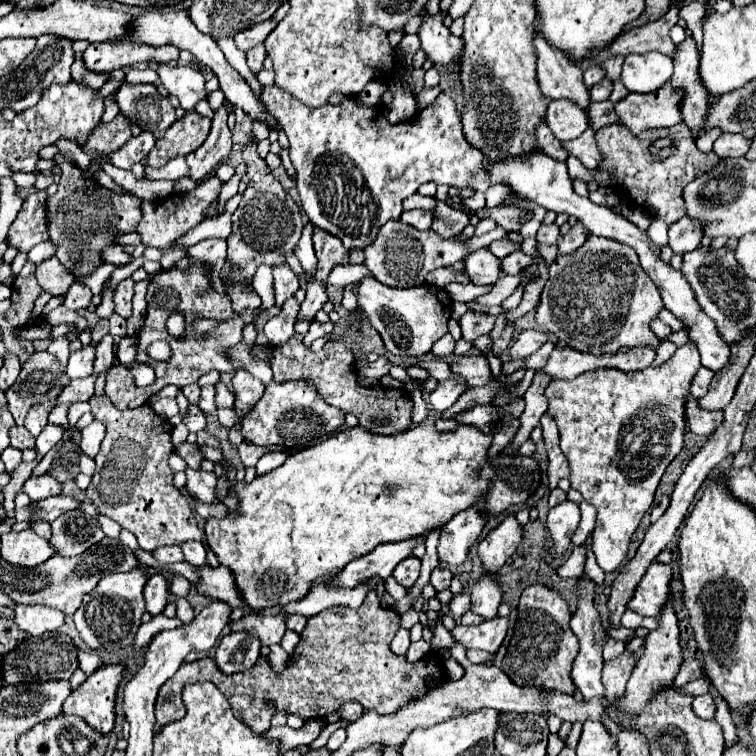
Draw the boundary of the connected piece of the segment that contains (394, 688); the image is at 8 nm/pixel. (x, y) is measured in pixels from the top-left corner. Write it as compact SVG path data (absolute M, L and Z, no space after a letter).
M368 590L366 600L360 608L348 608L348 606L334 606L328 608L316 616L308 618L306 628L300 634L300 642L294 648L292 656L288 658L288 666L284 672L274 674L272 666L268 662L268 658L258 658L258 662L244 672L236 672L226 676L224 672L220 672L220 668L216 666L216 662L212 658L202 658L202 660L194 660L194 662L184 662L176 676L172 676L172 680L168 680L168 684L164 684L164 688L160 688L160 696L156 700L156 724L154 730L160 730L164 724L176 722L180 718L186 716L186 708L182 702L182 690L186 684L196 684L202 680L214 682L216 688L226 696L226 700L230 702L234 716L238 720L242 720L252 732L262 734L266 732L266 728L270 726L270 718L264 710L264 700L274 700L276 702L276 710L288 714L298 714L304 720L310 718L326 718L328 714L336 712L342 706L342 700L354 700L360 702L366 710L374 710L378 714L392 714L396 710L400 710L404 704L418 700L420 696L426 696L430 690L430 682L442 682L442 662L438 654L430 654L422 660L416 662L408 662L406 656L398 656L390 650L390 642L396 636L396 632L400 630L400 616L390 610L390 608L382 608L380 600L378 600L378 592L376 590Z

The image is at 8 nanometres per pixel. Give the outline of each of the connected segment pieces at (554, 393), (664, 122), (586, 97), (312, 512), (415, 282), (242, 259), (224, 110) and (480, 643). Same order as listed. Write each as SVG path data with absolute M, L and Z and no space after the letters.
M688 342L658 368L650 366L640 372L600 368L584 372L574 380L552 380L546 386L548 414L558 424L560 448L570 464L570 484L584 496L588 504L598 510L596 528L592 532L592 552L604 572L614 572L626 558L630 538L638 528L644 512L650 508L664 470L684 446L684 396L690 394L690 380L696 376L698 368L700 354Z
M668 84L652 94L628 94L616 102L616 114L630 132L662 128L682 122L680 92Z
M540 30L534 32L532 42L536 48L536 76L542 94L554 100L570 98L586 110L590 104L590 94L582 82L582 68L568 60L560 50L552 48Z
M418 424L414 428L408 428L406 432L402 434L394 434L394 436L380 436L380 434L372 434L368 430L364 430L362 426L356 426L356 428L346 428L346 430L340 430L336 432L334 436L330 436L328 440L316 444L316 446L310 446L306 450L300 450L296 454L290 454L286 458L286 462L276 468L276 472L268 472L264 476L256 476L254 482L246 484L244 480L242 482L236 482L230 492L236 494L238 498L238 508L236 510L228 510L228 514L220 520L216 518L210 518L204 526L204 534L206 534L206 542L210 546L210 550L216 554L218 562L222 566L228 566L234 574L234 580L236 580L236 588L240 590L246 606L254 612L262 612L262 610L268 610L268 608L274 608L274 606L286 606L288 602L294 602L294 600L302 600L308 592L308 588L322 580L324 576L334 576L338 572L342 572L346 568L348 562L372 552L378 544L382 542L400 542L400 540L406 540L406 538L412 538L412 536L420 536L420 534L426 534L428 530L432 528L438 528L438 526L444 526L454 514L458 514L460 510L466 510L470 508L480 496L484 496L488 492L488 498L486 498L486 504L484 504L484 512L488 516L498 516L502 510L506 510L510 504L518 504L518 502L526 502L526 498L538 488L540 484L540 468L538 468L538 462L528 456L528 458L522 458L520 454L516 456L510 456L510 458L492 458L490 462L486 462L486 452L488 452L488 446L492 442L492 436L486 436L482 434L480 430L472 428L472 426L460 426L456 432L436 432L434 426L428 426L428 424Z
M390 220L388 224L384 224L376 236L376 240L364 248L364 266L372 272L372 276L392 288L414 288L414 286L422 286L426 282L426 276L436 270L436 268L444 268L450 266L458 260L464 260L468 256L468 252L478 250L478 248L486 248L490 242L504 238L506 232L502 226L496 226L492 232L486 232L482 236L472 236L466 240L460 240L458 236L452 238L442 238L438 234L434 234L432 230L420 232L408 224L402 224L402 220Z
M256 140L242 150L246 172L250 176L250 184L242 194L240 206L232 214L232 232L226 238L228 242L228 262L232 264L232 272L226 282L234 286L248 286L258 270L258 266L280 266L286 264L288 252L294 252L296 242L302 236L302 216L294 198L282 188L282 184L274 178L266 160L256 152Z
M224 102L212 118L212 130L204 140L204 144L186 156L186 162L192 170L192 180L204 178L210 170L214 170L220 162L224 162L230 156L234 142L232 142L232 132L226 124L228 110L230 102Z
M492 618L478 626L460 624L452 630L452 636L466 648L476 648L496 654L506 638L506 630L508 630L508 618Z

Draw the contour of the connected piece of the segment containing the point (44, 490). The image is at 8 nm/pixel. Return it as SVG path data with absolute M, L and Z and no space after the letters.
M50 474L30 476L22 486L22 492L26 492L30 496L30 500L44 500L48 496L58 496L60 490L62 490L60 482L56 478L52 478Z

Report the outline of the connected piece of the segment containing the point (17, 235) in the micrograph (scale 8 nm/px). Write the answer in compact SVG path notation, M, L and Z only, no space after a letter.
M46 192L30 194L24 200L18 216L14 218L8 230L8 236L6 236L8 246L14 246L18 252L28 252L38 242L48 240L44 200L46 200Z

